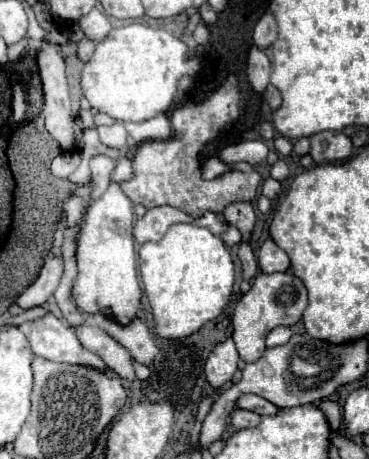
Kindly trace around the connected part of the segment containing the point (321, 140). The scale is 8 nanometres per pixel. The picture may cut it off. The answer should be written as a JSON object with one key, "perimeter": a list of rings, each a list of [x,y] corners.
{"perimeter":[[[322,131],[310,137],[310,155],[318,165],[346,161],[352,155],[352,141],[344,133]]]}

